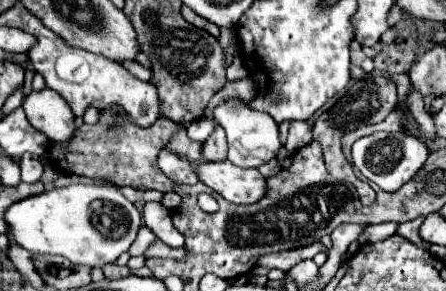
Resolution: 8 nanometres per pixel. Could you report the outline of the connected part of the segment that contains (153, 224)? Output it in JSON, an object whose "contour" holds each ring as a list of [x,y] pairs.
{"contour":[[[157,201],[145,203],[143,207],[143,223],[169,247],[183,247],[183,237],[181,233],[173,227],[173,223],[169,221],[169,209],[163,207]]]}

